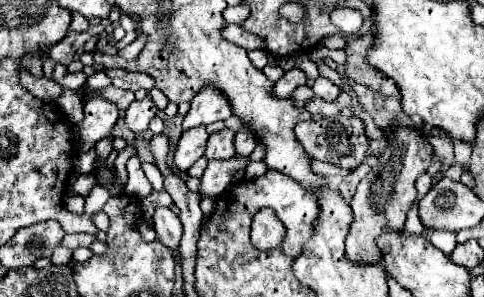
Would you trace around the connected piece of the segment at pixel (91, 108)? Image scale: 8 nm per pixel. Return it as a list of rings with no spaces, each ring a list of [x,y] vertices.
[[[91,98],[85,102],[85,118],[75,126],[77,152],[89,152],[103,138],[113,136],[113,126],[119,118],[115,104],[103,98]]]

